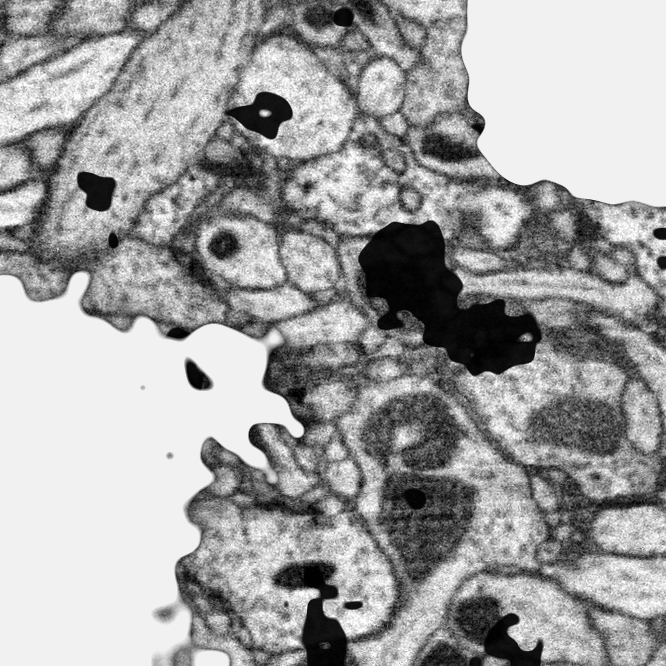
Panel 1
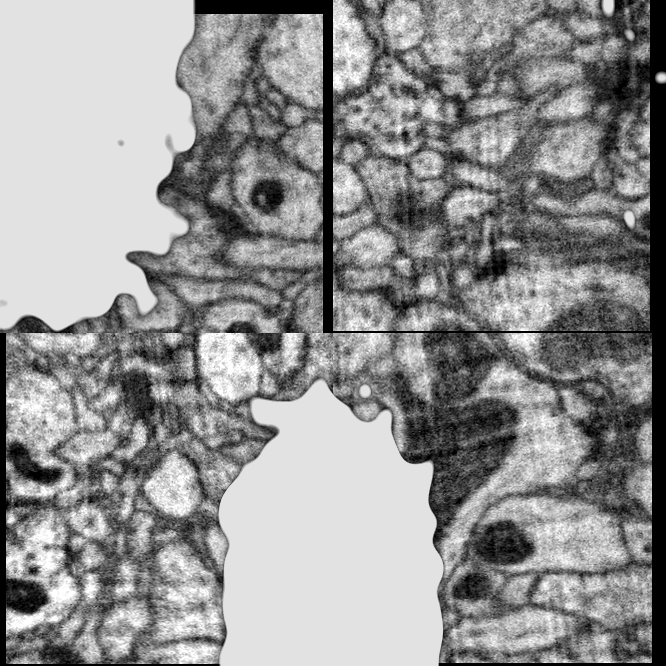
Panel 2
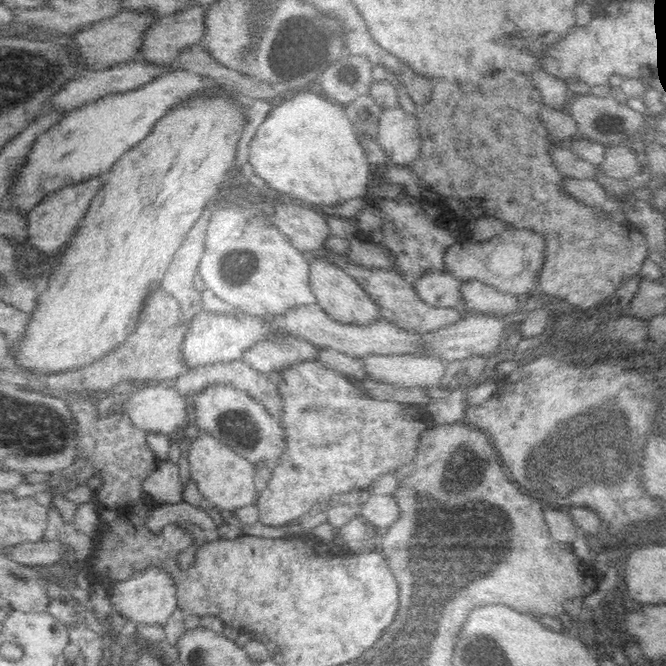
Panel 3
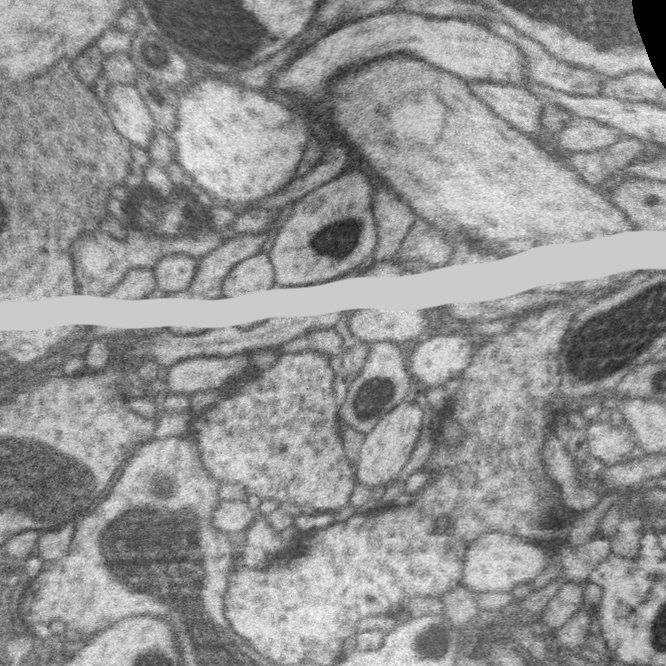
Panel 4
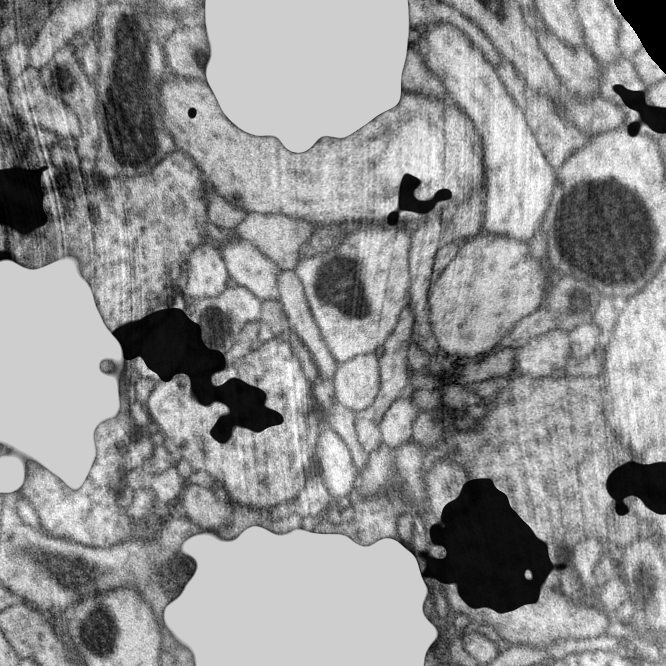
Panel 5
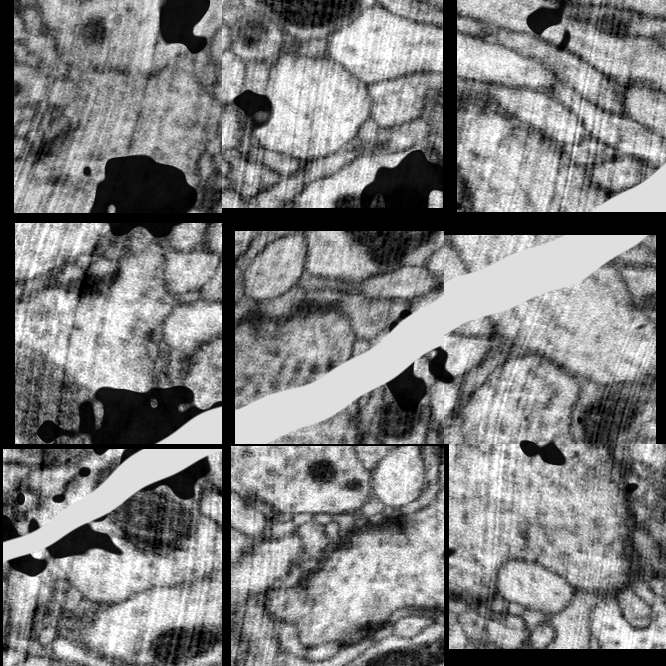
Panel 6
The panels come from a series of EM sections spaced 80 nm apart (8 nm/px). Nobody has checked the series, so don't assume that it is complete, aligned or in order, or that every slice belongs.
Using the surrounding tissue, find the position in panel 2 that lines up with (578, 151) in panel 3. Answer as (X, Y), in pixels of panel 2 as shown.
(584, 32)

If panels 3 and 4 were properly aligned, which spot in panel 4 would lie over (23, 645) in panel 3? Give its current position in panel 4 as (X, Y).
(645, 572)

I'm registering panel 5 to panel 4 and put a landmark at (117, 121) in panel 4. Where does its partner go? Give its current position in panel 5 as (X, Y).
(545, 369)

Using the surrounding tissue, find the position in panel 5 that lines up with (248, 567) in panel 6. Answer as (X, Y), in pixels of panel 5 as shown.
(154, 541)

